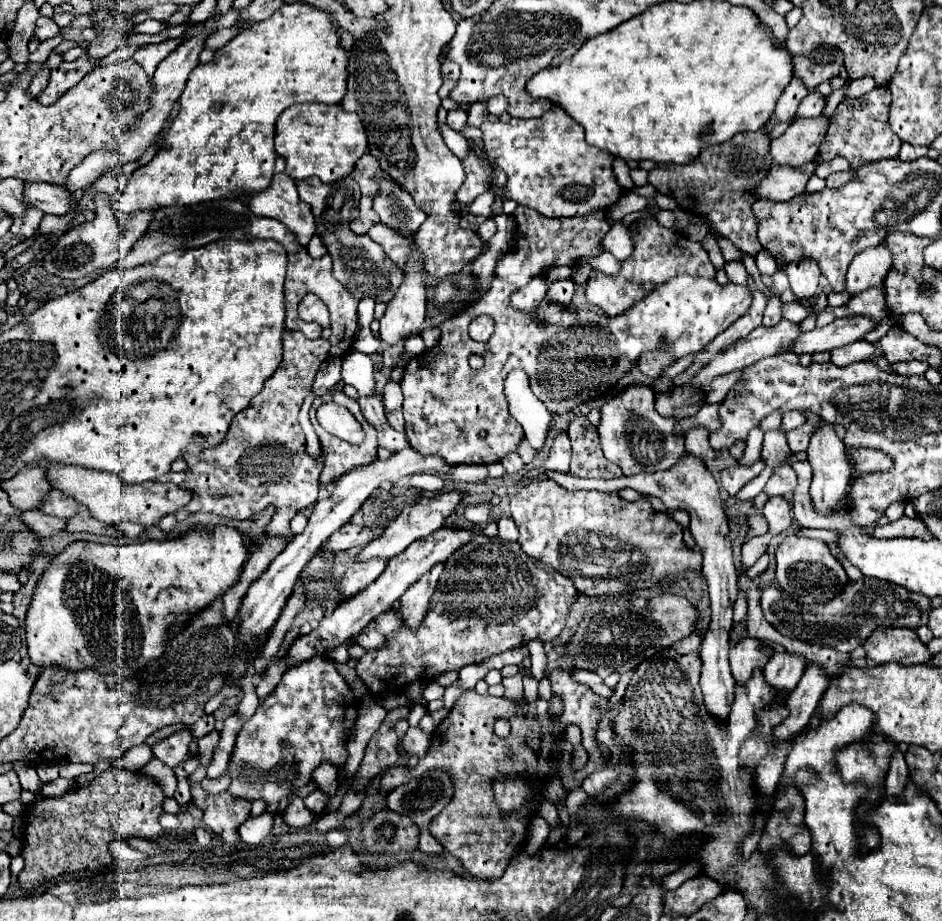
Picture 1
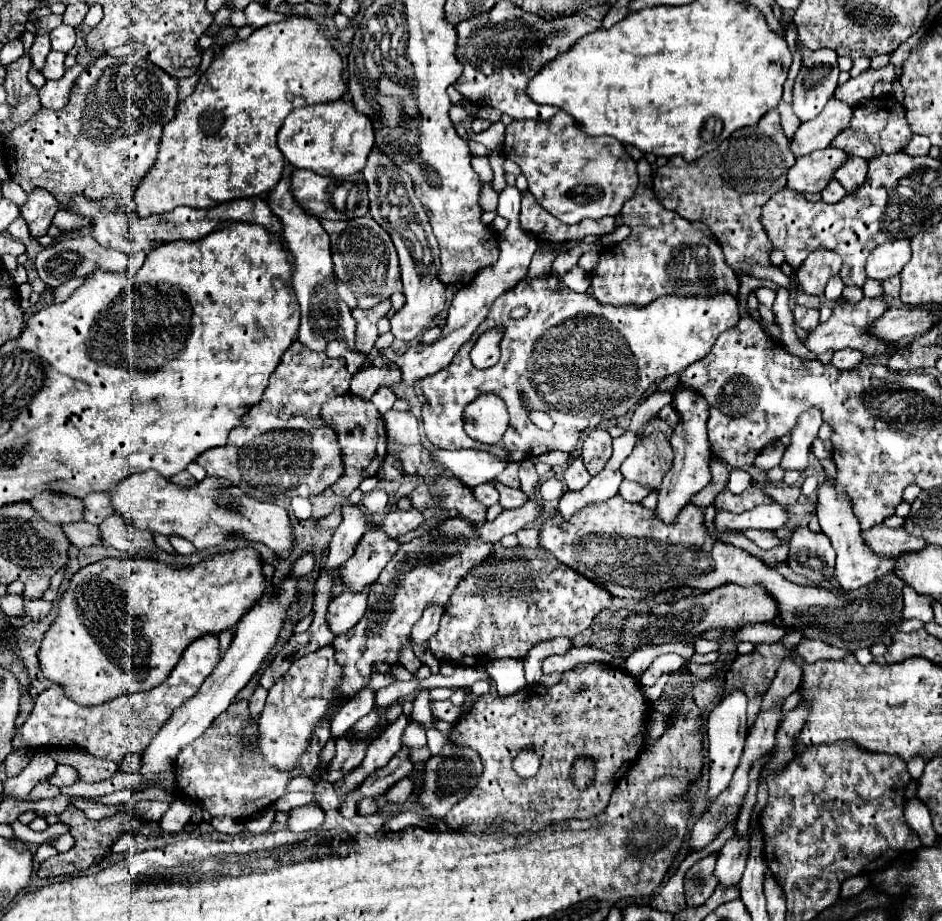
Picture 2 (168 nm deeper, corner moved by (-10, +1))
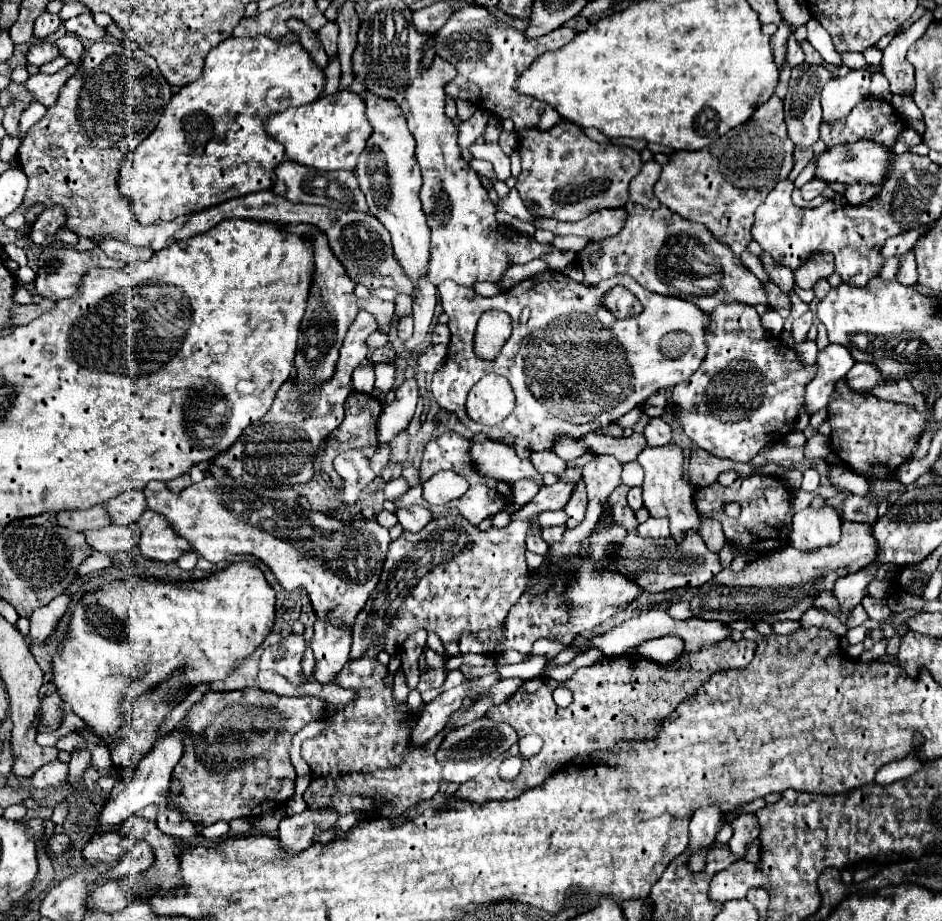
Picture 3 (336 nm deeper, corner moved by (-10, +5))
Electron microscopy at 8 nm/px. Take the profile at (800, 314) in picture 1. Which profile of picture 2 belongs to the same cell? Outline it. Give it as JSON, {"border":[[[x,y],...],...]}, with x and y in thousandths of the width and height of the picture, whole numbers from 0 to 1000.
{"border":[[[842,333],[842,342],[844,342],[844,353],[850,355],[852,359],[863,359],[869,353],[869,338],[867,336]]]}

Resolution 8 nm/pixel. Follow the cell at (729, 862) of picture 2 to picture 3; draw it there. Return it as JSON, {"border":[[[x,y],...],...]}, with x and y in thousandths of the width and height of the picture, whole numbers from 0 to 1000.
{"border":[[[793,883],[793,885],[785,885],[782,889],[776,891],[776,898],[778,898],[778,909],[774,913],[774,922],[780,931],[789,931],[795,915],[799,915],[806,907],[806,894],[801,889],[799,883]]]}

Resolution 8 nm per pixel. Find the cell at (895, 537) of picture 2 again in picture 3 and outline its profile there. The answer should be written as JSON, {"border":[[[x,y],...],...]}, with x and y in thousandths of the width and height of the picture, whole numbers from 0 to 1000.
{"border":[[[895,568],[893,587],[886,594],[874,594],[874,598],[844,598],[842,594],[829,594],[812,605],[806,605],[793,613],[787,622],[770,618],[759,629],[746,635],[746,642],[734,653],[734,670],[761,672],[765,676],[793,674],[846,674],[859,659],[863,648],[874,640],[884,640],[886,629],[927,611],[933,603],[933,592],[927,583],[927,572],[920,568]]]}

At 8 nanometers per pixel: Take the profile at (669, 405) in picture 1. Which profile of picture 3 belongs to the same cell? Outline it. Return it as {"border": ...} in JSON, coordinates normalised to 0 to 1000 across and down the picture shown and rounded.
{"border":[[[695,453],[687,459],[685,464],[685,474],[689,485],[697,485],[697,483],[710,483],[712,474],[714,474],[714,466],[708,457],[704,457],[702,453]]]}

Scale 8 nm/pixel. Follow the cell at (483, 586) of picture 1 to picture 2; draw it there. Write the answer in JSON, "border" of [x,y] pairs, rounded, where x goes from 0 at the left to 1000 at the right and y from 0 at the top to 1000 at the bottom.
{"border":[[[532,590],[525,592],[525,603],[517,607],[508,620],[500,620],[483,640],[479,657],[470,666],[468,681],[462,692],[453,696],[458,709],[466,718],[483,718],[494,724],[508,724],[517,722],[525,716],[555,716],[562,705],[570,698],[589,694],[593,689],[608,694],[617,685],[621,685],[630,670],[649,659],[649,644],[627,633],[621,624],[613,622],[606,616],[598,616],[583,598],[579,596],[562,596],[562,594],[547,594],[538,596]]]}

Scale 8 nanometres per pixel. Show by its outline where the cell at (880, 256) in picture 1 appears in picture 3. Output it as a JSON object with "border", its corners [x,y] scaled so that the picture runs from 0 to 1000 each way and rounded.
{"border":[[[976,249],[971,251],[963,251],[963,255],[950,255],[946,260],[942,260],[942,264],[935,270],[937,281],[946,281],[946,279],[959,279],[961,275],[965,275],[971,266],[976,257]]]}

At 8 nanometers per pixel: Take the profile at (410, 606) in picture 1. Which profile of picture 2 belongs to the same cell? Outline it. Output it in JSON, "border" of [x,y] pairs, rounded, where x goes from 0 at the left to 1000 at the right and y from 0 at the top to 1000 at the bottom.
{"border":[[[464,657],[453,659],[453,661],[449,663],[447,672],[438,679],[436,696],[443,698],[443,700],[451,700],[451,698],[466,685],[468,668],[470,668],[470,659],[464,659]]]}

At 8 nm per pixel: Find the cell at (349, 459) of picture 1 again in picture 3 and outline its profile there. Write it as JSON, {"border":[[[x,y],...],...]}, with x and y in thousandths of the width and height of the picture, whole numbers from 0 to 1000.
{"border":[[[375,425],[375,427],[368,431],[368,435],[366,435],[366,455],[364,455],[364,459],[354,468],[354,472],[349,472],[349,477],[347,477],[347,481],[345,481],[343,490],[341,490],[341,509],[343,509],[343,514],[349,516],[354,529],[358,529],[358,531],[364,529],[364,520],[360,520],[358,511],[354,509],[354,498],[356,498],[360,492],[366,492],[366,490],[370,490],[370,488],[379,488],[379,490],[385,490],[385,492],[392,494],[392,496],[398,494],[398,490],[400,490],[400,485],[402,485],[402,481],[400,481],[400,455],[402,455],[404,446],[407,446],[407,442],[404,442],[404,438],[402,438],[402,433],[398,433],[398,431],[394,431],[394,429],[377,427],[377,425]]]}

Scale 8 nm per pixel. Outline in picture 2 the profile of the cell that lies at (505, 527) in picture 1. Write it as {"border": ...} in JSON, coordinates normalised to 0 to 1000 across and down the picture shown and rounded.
{"border":[[[559,572],[559,574],[553,574],[549,579],[549,585],[555,594],[572,594],[572,577],[568,572]]]}

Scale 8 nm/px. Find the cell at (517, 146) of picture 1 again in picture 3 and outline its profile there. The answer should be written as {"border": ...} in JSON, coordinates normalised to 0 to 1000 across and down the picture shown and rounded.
{"border":[[[596,129],[589,138],[576,142],[570,138],[551,142],[549,160],[555,186],[549,192],[549,207],[557,220],[572,220],[576,236],[593,240],[615,240],[634,227],[655,227],[666,220],[670,194],[683,177],[676,164],[663,157],[638,157],[627,153],[617,138]]]}

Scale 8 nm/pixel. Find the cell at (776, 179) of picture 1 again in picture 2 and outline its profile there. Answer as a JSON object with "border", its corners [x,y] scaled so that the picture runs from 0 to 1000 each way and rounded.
{"border":[[[878,160],[874,164],[848,170],[846,177],[838,183],[835,203],[846,210],[869,210],[884,194],[886,183],[891,183],[899,173],[901,168],[886,160]]]}

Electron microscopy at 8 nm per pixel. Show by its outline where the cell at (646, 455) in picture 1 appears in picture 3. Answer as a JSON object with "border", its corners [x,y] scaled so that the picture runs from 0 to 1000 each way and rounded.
{"border":[[[706,483],[706,485],[687,485],[676,496],[678,505],[685,509],[685,522],[683,522],[683,546],[689,553],[691,561],[708,561],[712,566],[712,581],[717,585],[725,583],[727,574],[740,574],[742,572],[742,559],[738,553],[738,531],[734,524],[729,524],[725,516],[725,503],[727,494],[721,483]]]}

